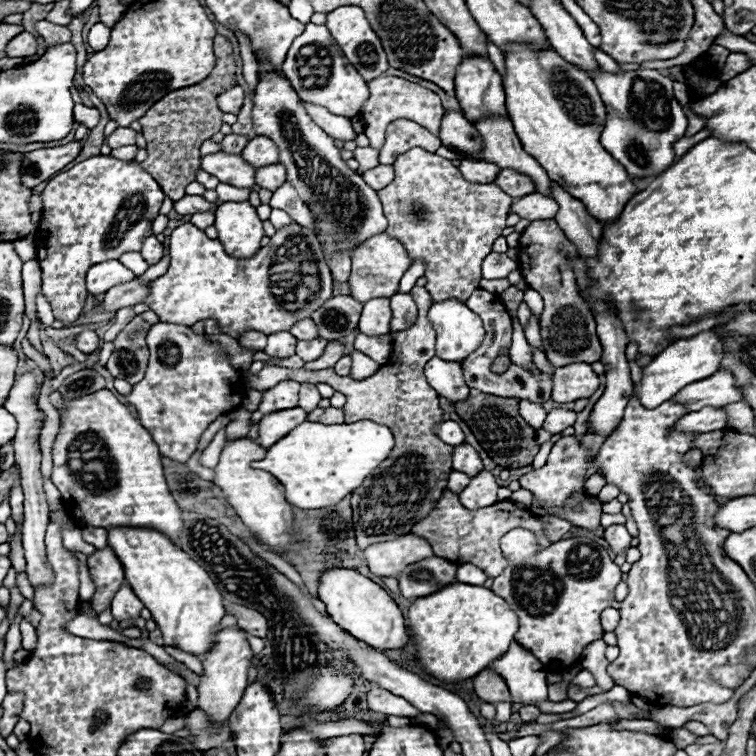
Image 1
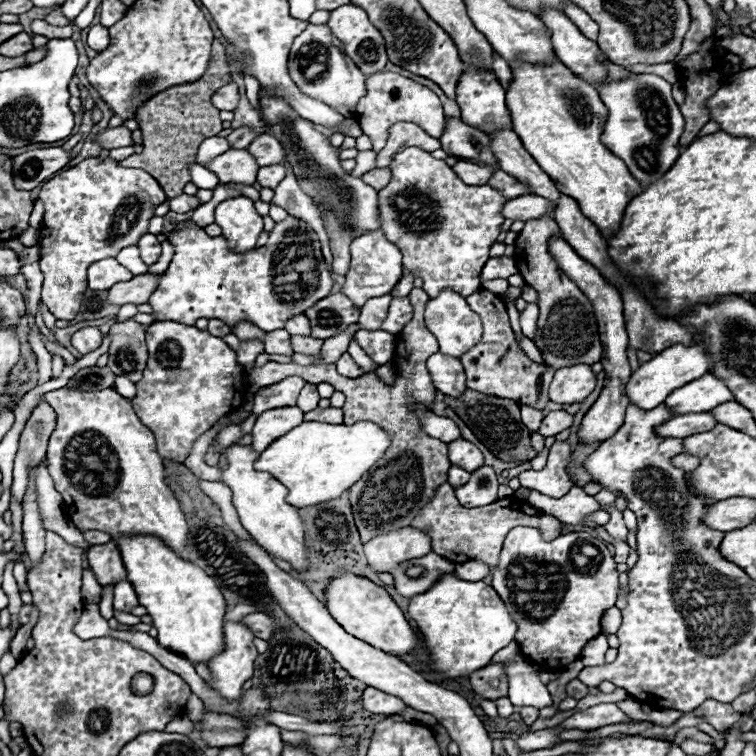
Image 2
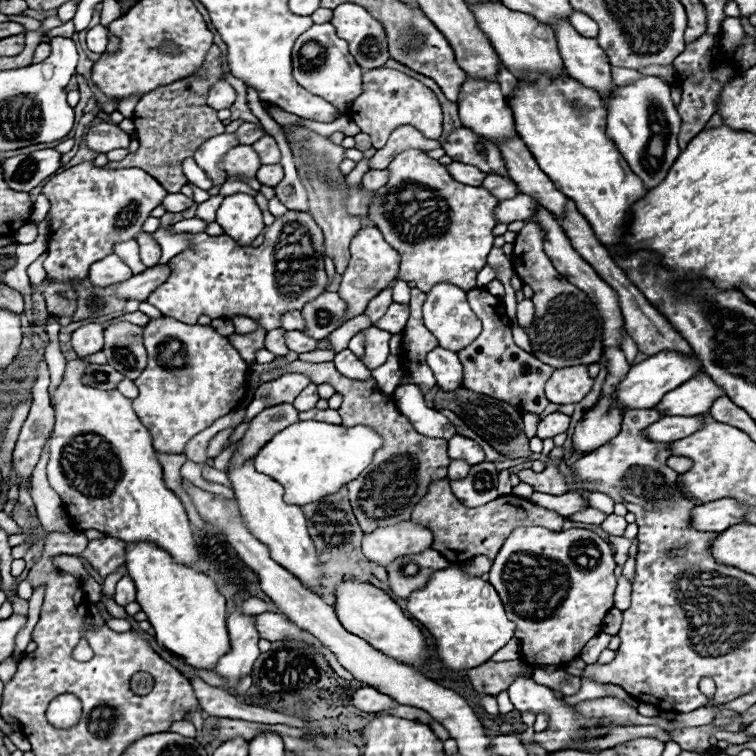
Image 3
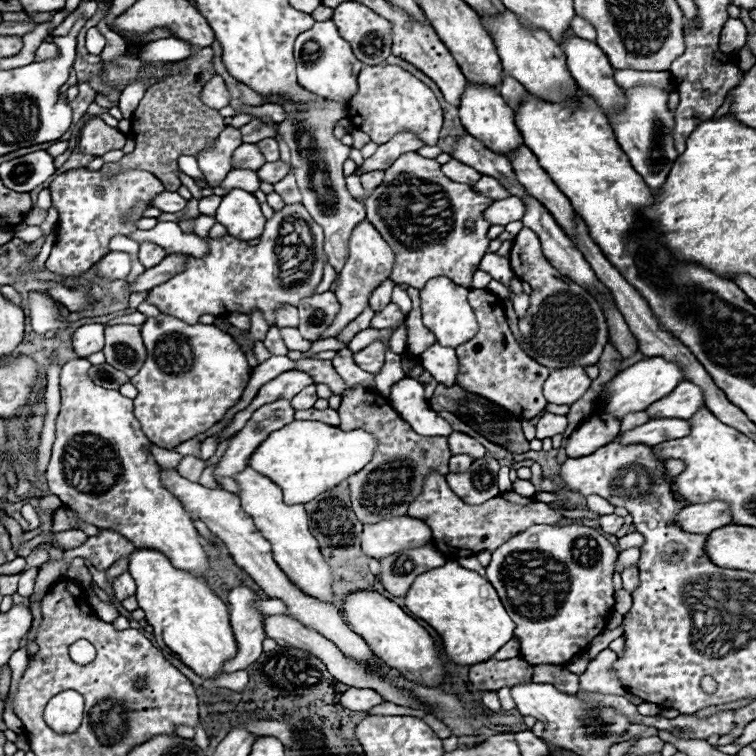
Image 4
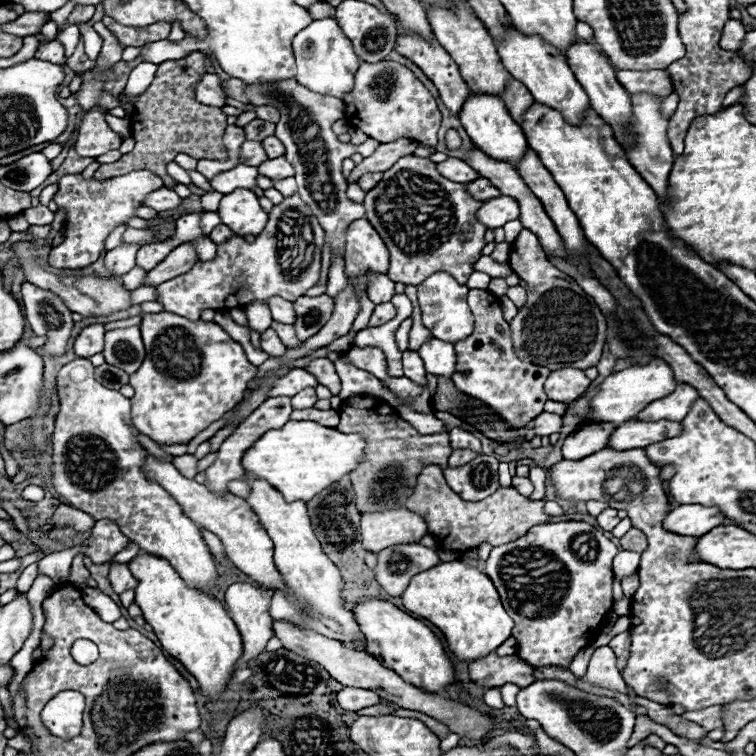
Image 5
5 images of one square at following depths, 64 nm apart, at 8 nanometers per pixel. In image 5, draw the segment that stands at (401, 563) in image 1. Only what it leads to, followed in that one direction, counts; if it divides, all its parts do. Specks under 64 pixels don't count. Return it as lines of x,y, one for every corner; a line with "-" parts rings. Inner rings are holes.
396,506
382,512
364,512
360,532
364,548
378,554
382,548
390,548
394,544
418,542
428,534
428,528
422,516
404,506

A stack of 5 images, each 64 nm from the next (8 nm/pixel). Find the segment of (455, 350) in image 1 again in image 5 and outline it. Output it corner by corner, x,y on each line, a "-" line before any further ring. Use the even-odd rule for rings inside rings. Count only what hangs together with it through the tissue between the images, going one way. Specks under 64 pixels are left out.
436,272
428,276
418,286
418,302
420,302
424,326
440,340
450,340
452,344
470,336
470,332
474,330
474,318
466,304
466,296
468,296
468,288
464,284
458,284
448,272

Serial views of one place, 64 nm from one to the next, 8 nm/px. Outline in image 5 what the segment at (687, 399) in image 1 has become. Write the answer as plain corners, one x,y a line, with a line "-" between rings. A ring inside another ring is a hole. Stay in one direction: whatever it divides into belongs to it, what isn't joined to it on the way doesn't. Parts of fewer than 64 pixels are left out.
678,384
672,394
650,402
636,418
642,422
650,422
650,420
678,422
690,410
694,398
698,398
698,392
690,384

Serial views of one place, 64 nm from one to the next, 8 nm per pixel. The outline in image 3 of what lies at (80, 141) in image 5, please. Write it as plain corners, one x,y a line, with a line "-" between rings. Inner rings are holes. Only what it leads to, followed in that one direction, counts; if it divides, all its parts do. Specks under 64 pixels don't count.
92,124
86,132
86,146
98,154
106,154
116,148
128,148
130,136
116,124

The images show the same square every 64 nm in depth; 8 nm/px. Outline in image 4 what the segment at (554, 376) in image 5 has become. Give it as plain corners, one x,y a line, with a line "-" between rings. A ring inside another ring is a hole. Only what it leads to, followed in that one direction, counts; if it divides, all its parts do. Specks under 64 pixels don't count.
570,366
554,370
544,382
544,396
552,404
572,404
582,398
582,394
590,388
590,378
584,368

